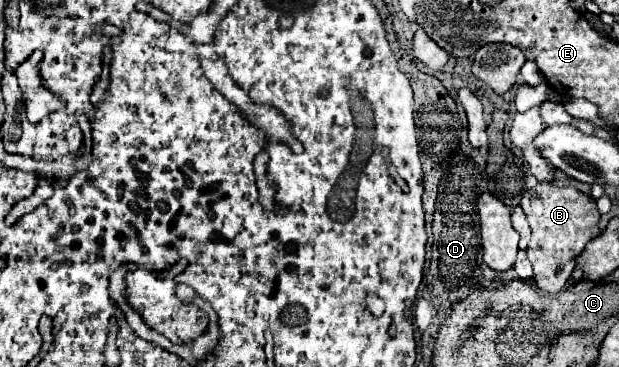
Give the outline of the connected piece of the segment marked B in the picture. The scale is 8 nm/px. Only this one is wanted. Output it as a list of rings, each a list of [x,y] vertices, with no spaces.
[[[539,182],[535,190],[525,190],[521,196],[521,208],[533,230],[527,246],[527,256],[535,272],[533,280],[539,286],[539,290],[555,294],[571,278],[571,272],[575,268],[575,256],[579,256],[587,242],[601,232],[601,212],[597,208],[595,198],[571,186],[559,188],[553,182]]]

